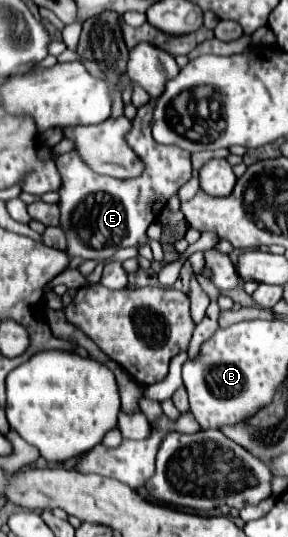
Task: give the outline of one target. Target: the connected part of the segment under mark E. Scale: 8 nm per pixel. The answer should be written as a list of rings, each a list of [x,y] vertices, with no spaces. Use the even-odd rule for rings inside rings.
[[[154,101],[138,109],[136,119],[132,121],[134,129],[126,135],[126,141],[142,159],[145,170],[138,179],[114,179],[94,173],[76,151],[64,153],[56,159],[58,171],[62,175],[60,187],[60,209],[62,209],[62,229],[68,237],[68,255],[82,259],[106,261],[120,247],[134,247],[146,235],[150,223],[154,223],[174,195],[190,177],[190,153],[178,147],[158,145],[150,133],[150,109]]]

